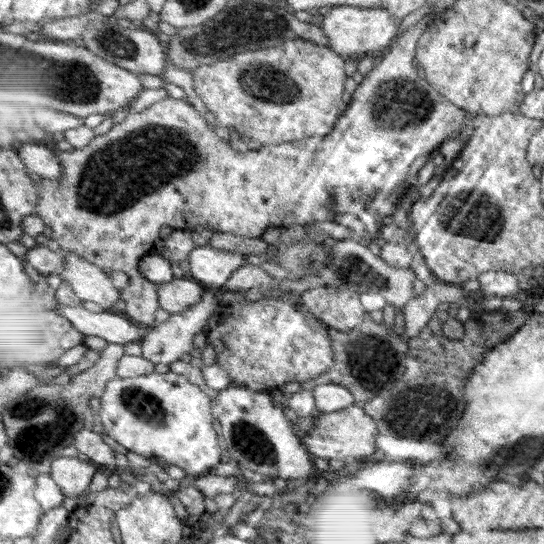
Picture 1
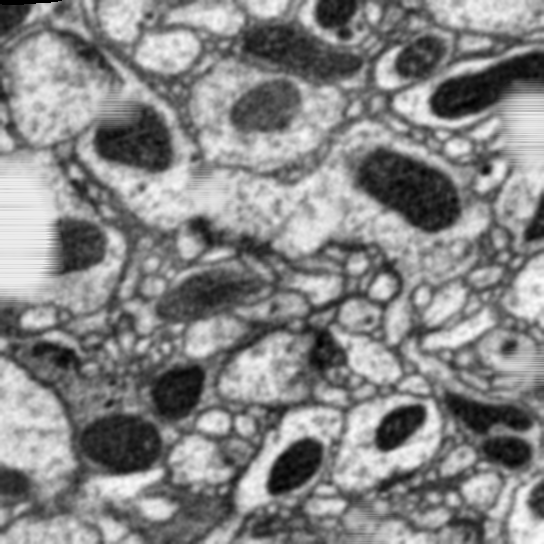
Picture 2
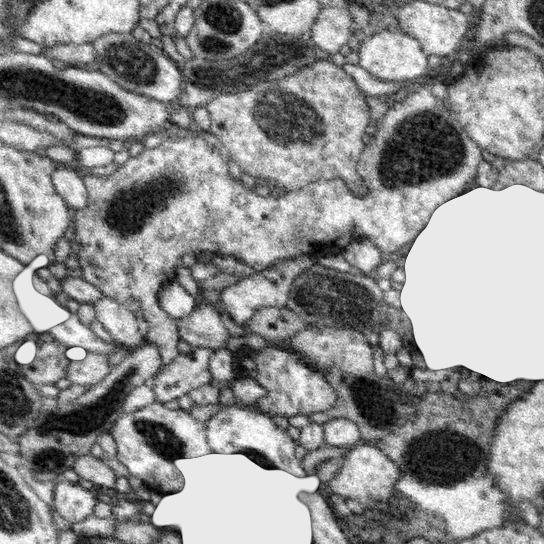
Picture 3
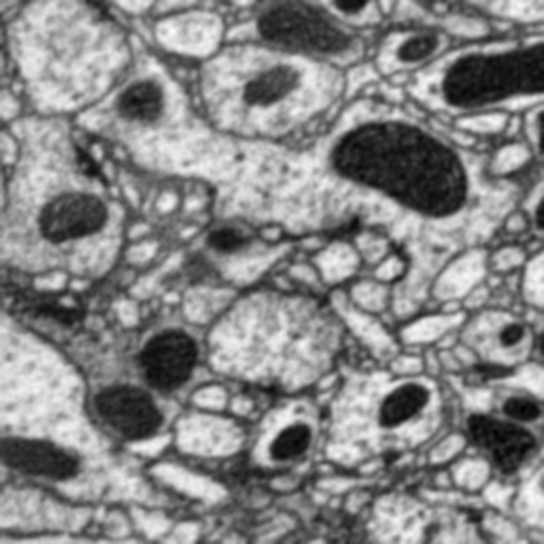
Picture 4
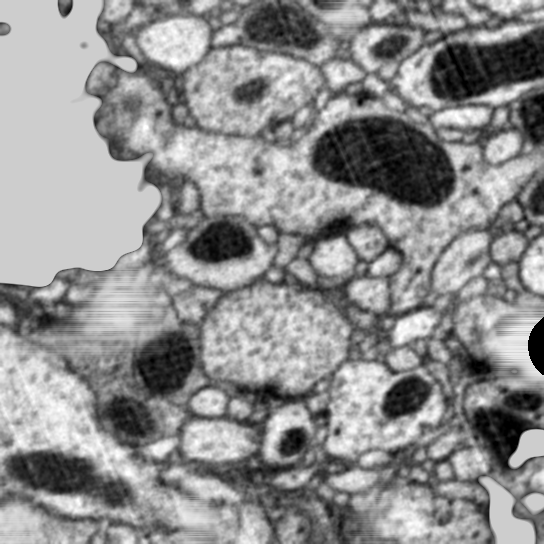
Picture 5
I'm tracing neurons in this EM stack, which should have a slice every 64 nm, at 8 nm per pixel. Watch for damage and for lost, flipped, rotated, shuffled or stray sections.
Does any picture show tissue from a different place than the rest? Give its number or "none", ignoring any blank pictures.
none

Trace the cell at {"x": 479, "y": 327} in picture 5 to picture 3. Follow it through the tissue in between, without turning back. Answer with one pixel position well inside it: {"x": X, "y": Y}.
{"x": 45, "y": 362}

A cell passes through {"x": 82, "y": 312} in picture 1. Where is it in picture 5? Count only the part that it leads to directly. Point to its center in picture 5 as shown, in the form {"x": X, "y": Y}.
{"x": 421, "y": 324}

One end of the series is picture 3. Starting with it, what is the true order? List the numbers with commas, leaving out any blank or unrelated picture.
3, 2, 1, 4, 5

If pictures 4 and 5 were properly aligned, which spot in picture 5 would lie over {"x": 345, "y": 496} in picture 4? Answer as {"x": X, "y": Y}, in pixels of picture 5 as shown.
{"x": 348, "y": 494}

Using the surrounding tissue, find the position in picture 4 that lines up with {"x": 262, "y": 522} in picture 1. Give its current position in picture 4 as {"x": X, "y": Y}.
{"x": 281, "y": 522}

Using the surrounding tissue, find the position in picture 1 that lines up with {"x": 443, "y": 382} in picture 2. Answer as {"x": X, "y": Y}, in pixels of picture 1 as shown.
{"x": 102, "y": 367}

